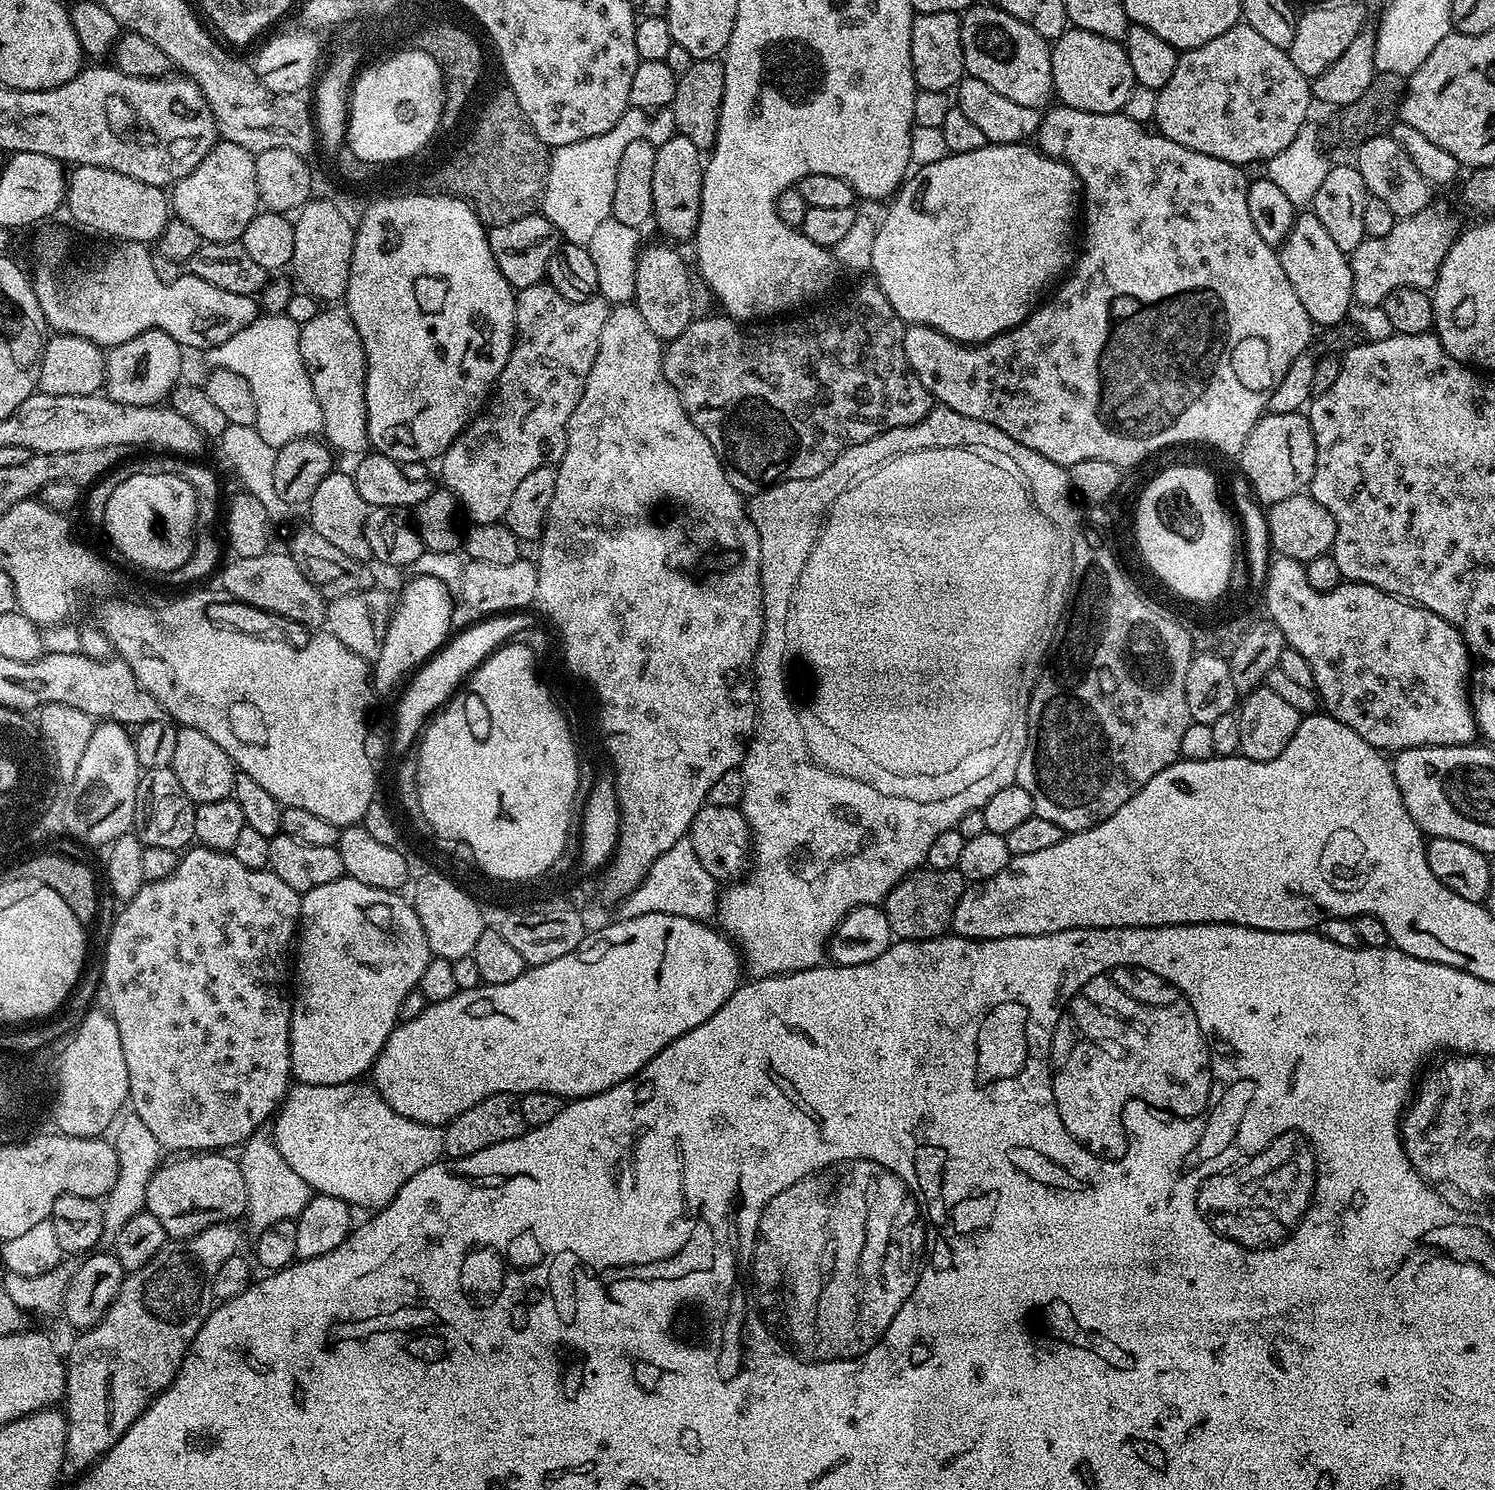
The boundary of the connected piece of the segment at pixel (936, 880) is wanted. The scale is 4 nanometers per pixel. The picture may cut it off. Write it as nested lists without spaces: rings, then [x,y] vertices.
[[[927,866],[899,880],[882,902],[890,930],[896,940],[935,940],[951,929],[956,907],[966,891],[966,881],[959,868],[934,870]]]

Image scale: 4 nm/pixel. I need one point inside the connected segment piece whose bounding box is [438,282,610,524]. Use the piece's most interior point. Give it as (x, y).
(523, 426)

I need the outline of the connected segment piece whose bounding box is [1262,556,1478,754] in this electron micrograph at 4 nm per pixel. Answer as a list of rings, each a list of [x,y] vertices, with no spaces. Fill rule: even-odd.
[[[1276,556],[1268,566],[1268,576],[1264,581],[1263,607],[1266,609],[1267,619],[1278,626],[1284,635],[1284,643],[1289,648],[1298,650],[1306,662],[1310,662],[1310,670],[1314,670],[1315,693],[1323,711],[1334,717],[1338,722],[1350,726],[1354,734],[1362,734],[1370,746],[1383,750],[1388,754],[1401,752],[1403,748],[1429,748],[1430,746],[1462,746],[1473,743],[1477,739],[1478,729],[1476,715],[1472,712],[1470,699],[1470,669],[1468,670],[1468,656],[1470,649],[1464,641],[1464,636],[1453,624],[1446,622],[1438,614],[1419,607],[1407,600],[1401,600],[1398,596],[1392,596],[1388,592],[1378,590],[1369,584],[1355,582],[1342,582],[1334,590],[1319,592],[1306,582],[1306,570],[1304,564],[1298,560],[1291,560],[1285,556]]]

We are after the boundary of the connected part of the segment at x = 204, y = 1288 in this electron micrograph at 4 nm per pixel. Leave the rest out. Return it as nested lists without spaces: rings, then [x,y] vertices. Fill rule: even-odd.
[[[225,1222],[210,1226],[198,1234],[189,1236],[186,1240],[169,1239],[168,1243],[162,1246],[162,1250],[158,1250],[158,1254],[154,1254],[154,1258],[150,1258],[150,1262],[146,1262],[146,1266],[142,1266],[138,1270],[125,1275],[122,1286],[118,1290],[114,1302],[110,1302],[110,1306],[106,1310],[104,1317],[93,1328],[83,1329],[77,1335],[80,1337],[73,1342],[68,1356],[66,1352],[66,1386],[64,1387],[66,1405],[68,1404],[68,1408],[66,1407],[68,1425],[66,1426],[66,1450],[64,1451],[64,1458],[71,1467],[73,1464],[74,1467],[80,1468],[79,1470],[91,1468],[104,1453],[112,1449],[114,1442],[118,1442],[118,1438],[122,1438],[122,1434],[126,1434],[128,1427],[144,1413],[145,1408],[152,1403],[153,1399],[171,1386],[172,1379],[178,1374],[178,1370],[184,1361],[184,1356],[192,1344],[192,1339],[198,1334],[202,1322],[206,1322],[209,1312],[214,1307],[212,1283],[214,1282],[214,1274],[218,1274],[218,1266],[222,1266],[222,1262],[226,1262],[226,1258],[235,1256],[241,1251],[240,1232],[236,1227],[237,1225],[235,1223]]]

